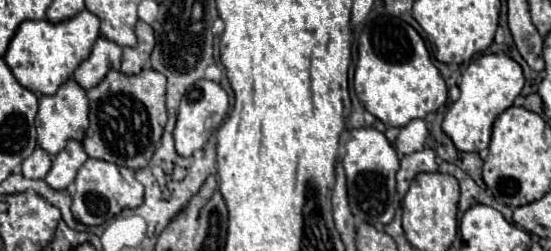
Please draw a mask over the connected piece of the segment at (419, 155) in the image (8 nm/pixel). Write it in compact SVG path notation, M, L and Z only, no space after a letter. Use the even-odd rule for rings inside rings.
M423 148L419 152L413 152L413 154L401 158L401 168L397 172L397 194L399 194L399 198L405 196L411 180L421 172L437 172L435 152L429 148Z

